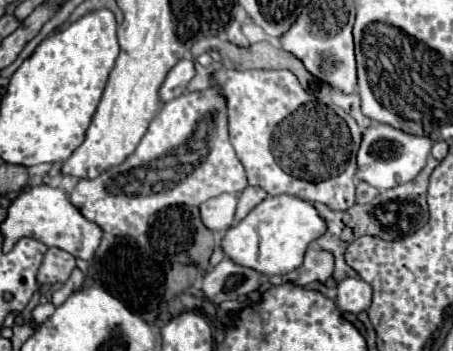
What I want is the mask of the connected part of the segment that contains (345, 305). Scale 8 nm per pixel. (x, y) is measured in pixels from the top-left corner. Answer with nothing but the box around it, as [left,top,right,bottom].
[336,277,372,315]

